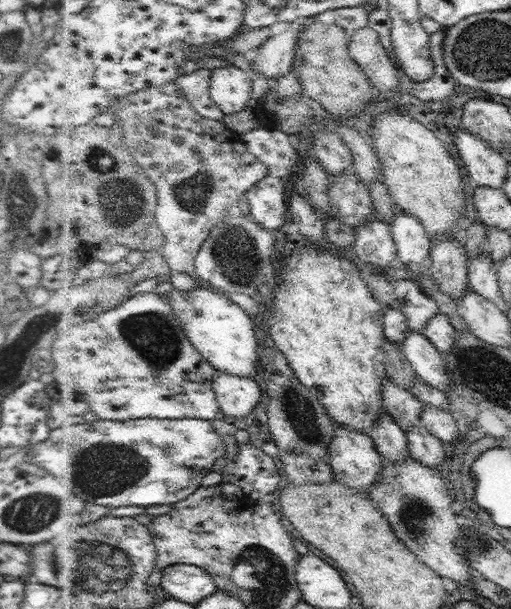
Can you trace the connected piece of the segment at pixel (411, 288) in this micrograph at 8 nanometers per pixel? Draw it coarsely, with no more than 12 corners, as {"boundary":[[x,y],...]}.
{"boundary":[[400,280],[396,308],[408,326],[425,333],[439,306],[419,282]]}

